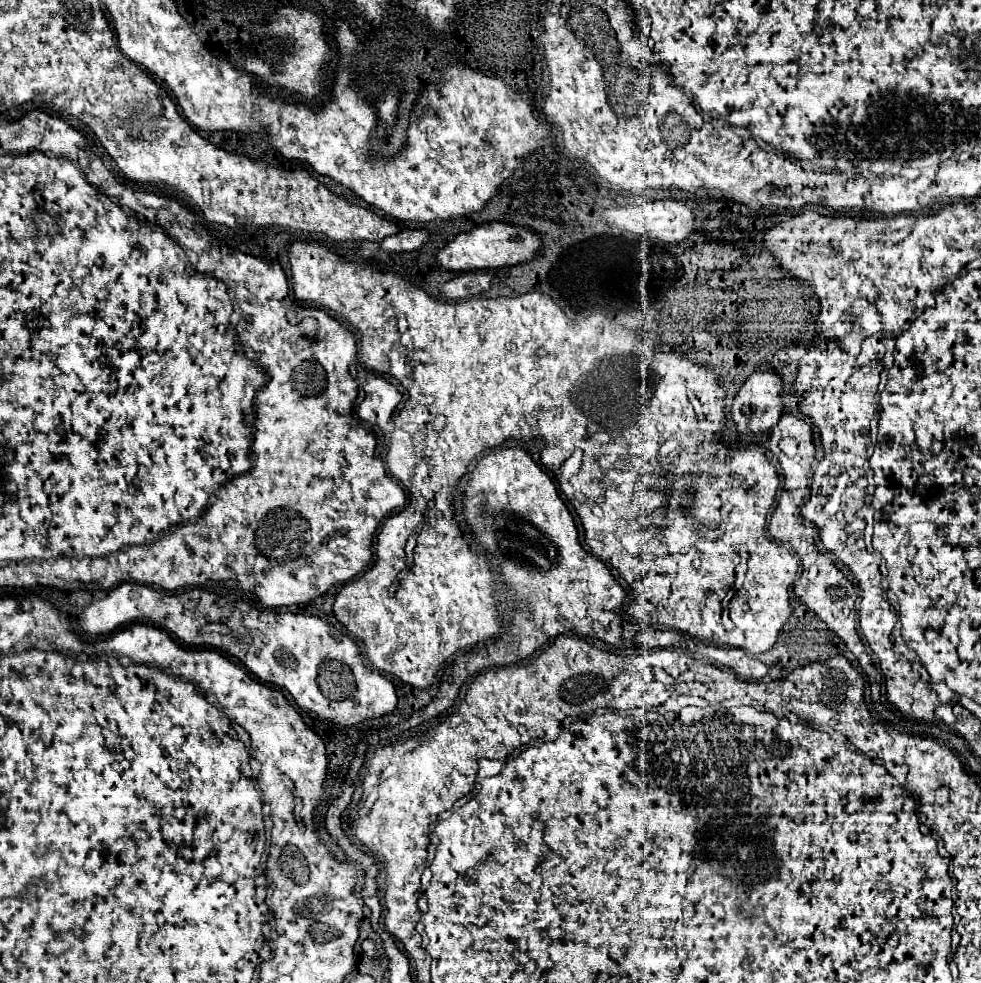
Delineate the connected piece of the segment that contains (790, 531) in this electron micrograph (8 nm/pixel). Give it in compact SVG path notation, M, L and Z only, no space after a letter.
M781 497L779 507L774 510L771 517L769 531L777 541L785 543L817 543L817 527L805 527L795 503L787 501L789 497Z

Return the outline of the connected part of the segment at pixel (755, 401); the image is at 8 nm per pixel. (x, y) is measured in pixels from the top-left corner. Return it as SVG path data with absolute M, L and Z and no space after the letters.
M753 373L733 399L731 417L737 423L739 433L749 437L757 431L769 431L785 409L781 399L783 393L785 387L779 373Z

